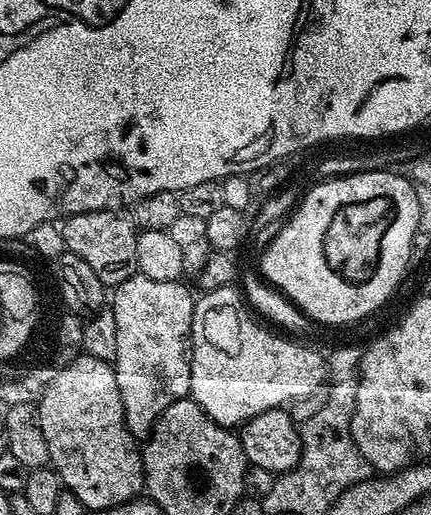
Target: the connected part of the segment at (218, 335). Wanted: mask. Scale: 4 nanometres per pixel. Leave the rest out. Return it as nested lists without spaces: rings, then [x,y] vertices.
[[[230,285],[204,291],[195,299],[189,344],[190,398],[210,419],[232,429],[257,413],[312,395],[325,383],[324,356],[314,355],[309,348],[294,343],[294,338],[274,335],[254,323],[244,296],[234,289]]]

